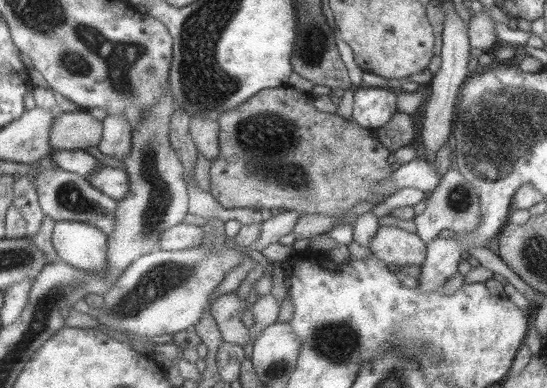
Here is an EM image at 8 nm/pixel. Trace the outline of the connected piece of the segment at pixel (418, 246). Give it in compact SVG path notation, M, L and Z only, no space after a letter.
M380 227L369 248L372 256L391 268L423 265L427 255L426 244L417 234L395 227Z

